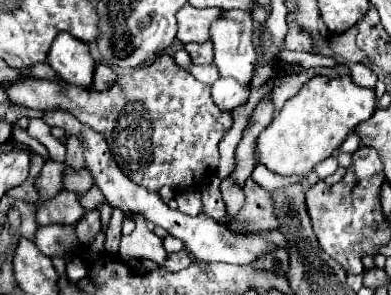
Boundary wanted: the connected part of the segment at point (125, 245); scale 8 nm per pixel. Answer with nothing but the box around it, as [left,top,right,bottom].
[119,216,167,266]

